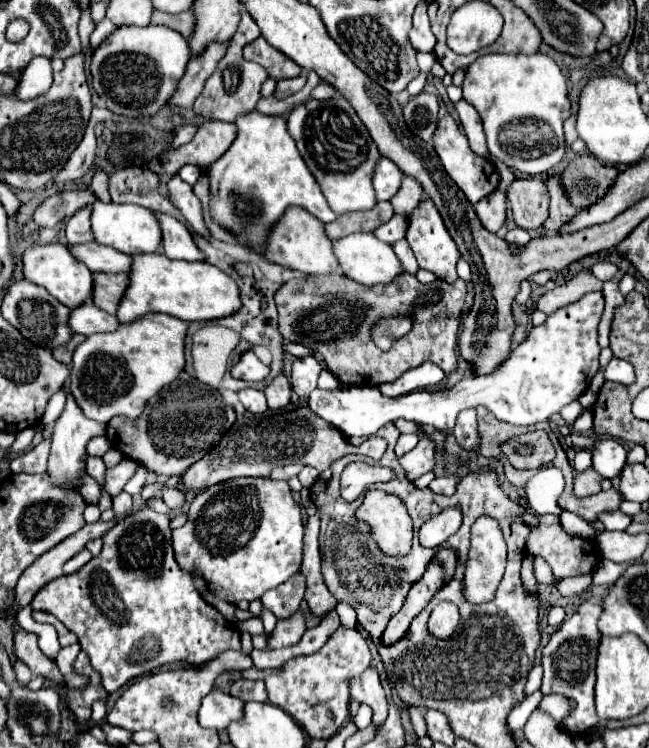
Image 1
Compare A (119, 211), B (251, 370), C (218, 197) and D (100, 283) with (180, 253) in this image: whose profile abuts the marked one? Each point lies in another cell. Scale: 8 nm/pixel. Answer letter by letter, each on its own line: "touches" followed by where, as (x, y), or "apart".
A: touches (160, 230)
B: apart
C: apart
D: apart

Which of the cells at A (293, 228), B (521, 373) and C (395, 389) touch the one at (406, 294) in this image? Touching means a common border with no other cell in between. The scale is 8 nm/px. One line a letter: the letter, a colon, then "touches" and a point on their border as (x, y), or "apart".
A: touches (319, 275)
B: touches (360, 385)
C: touches (415, 367)

